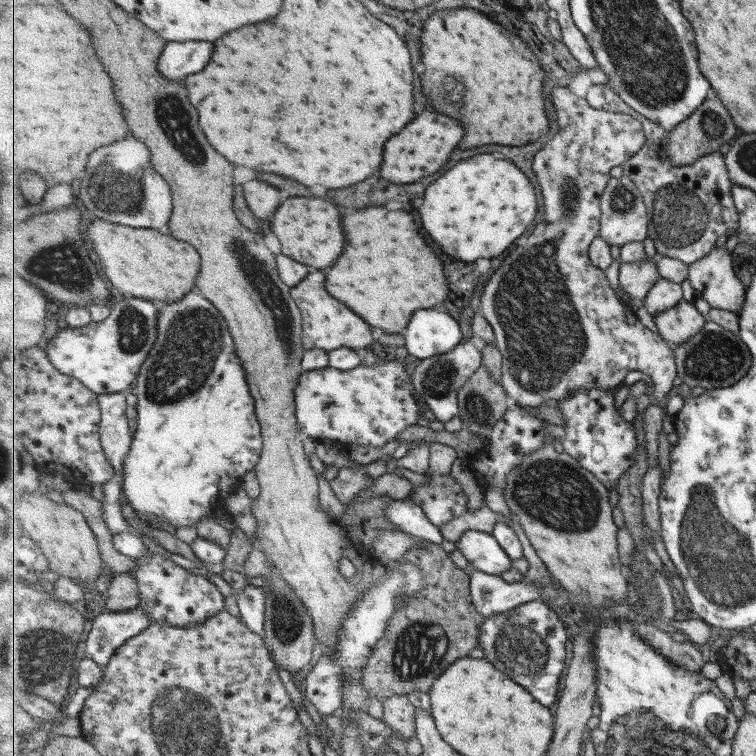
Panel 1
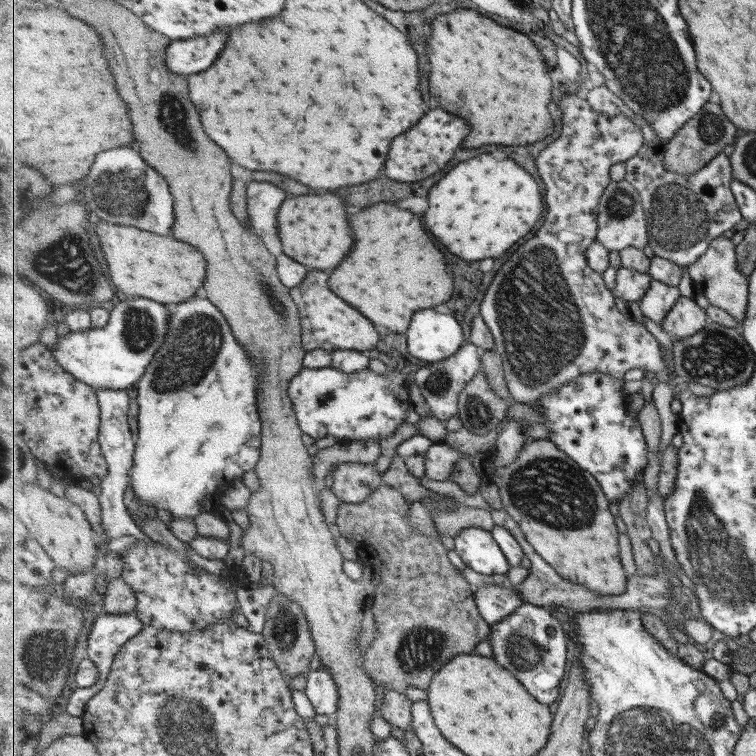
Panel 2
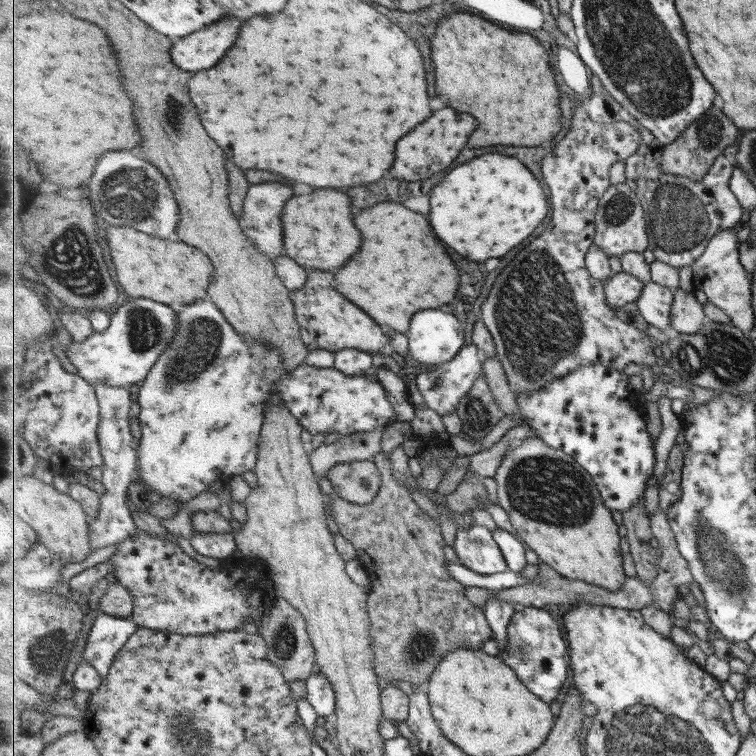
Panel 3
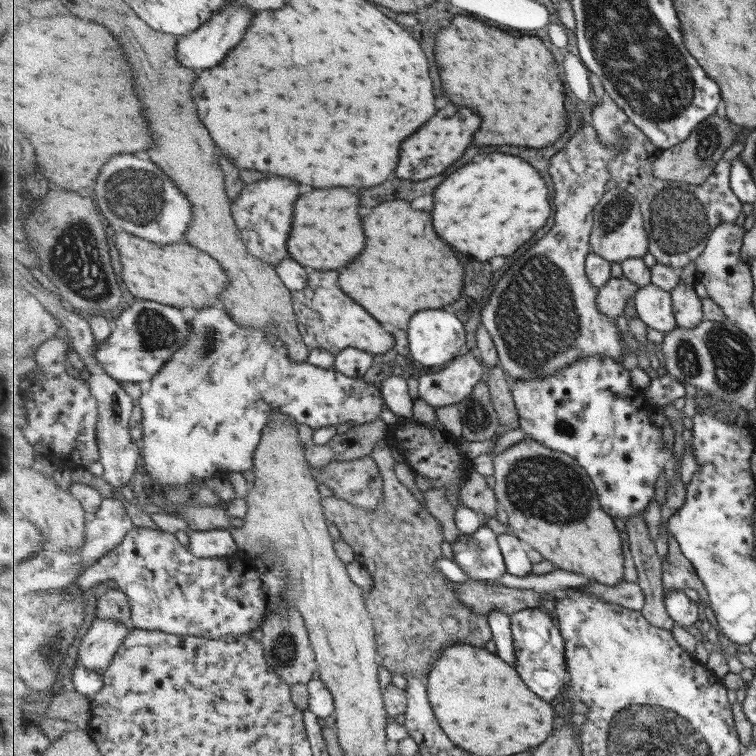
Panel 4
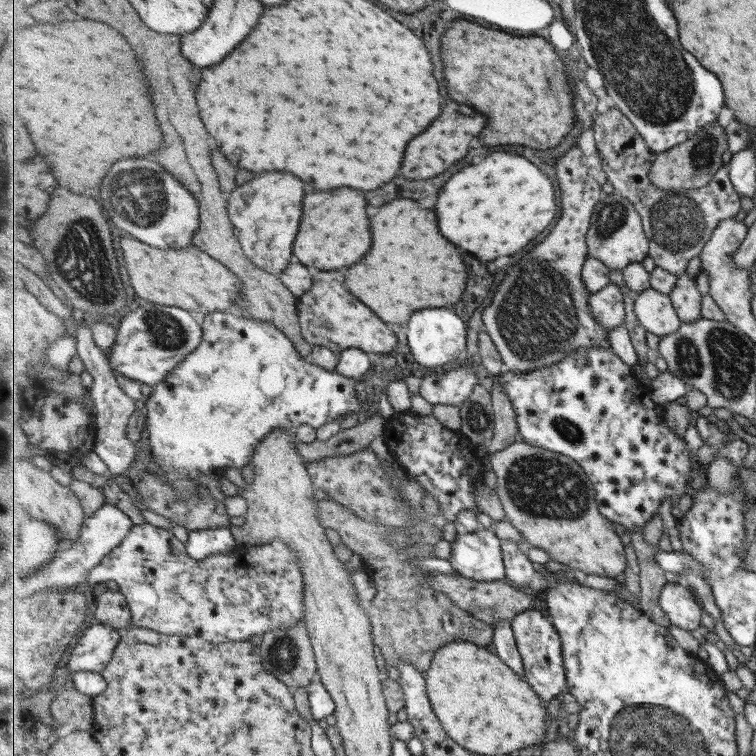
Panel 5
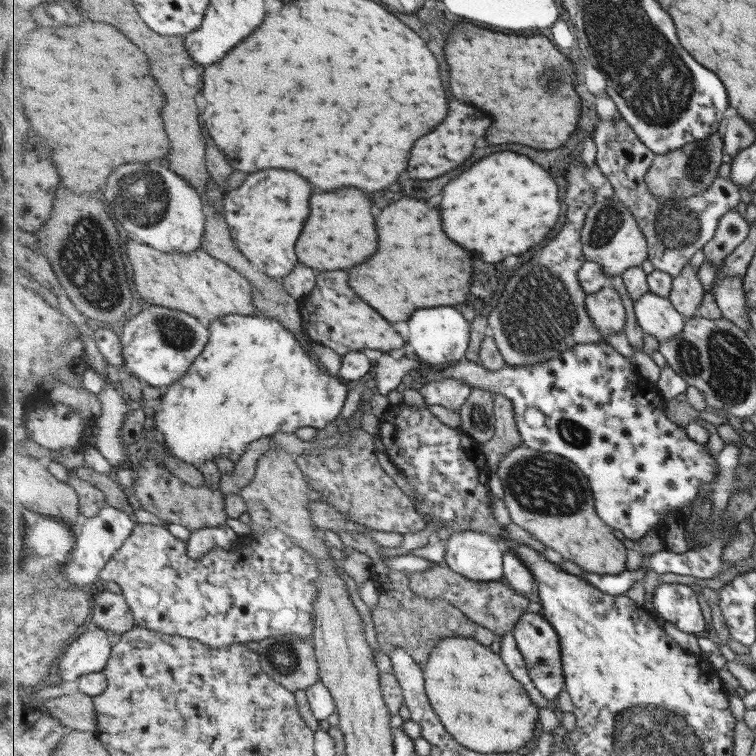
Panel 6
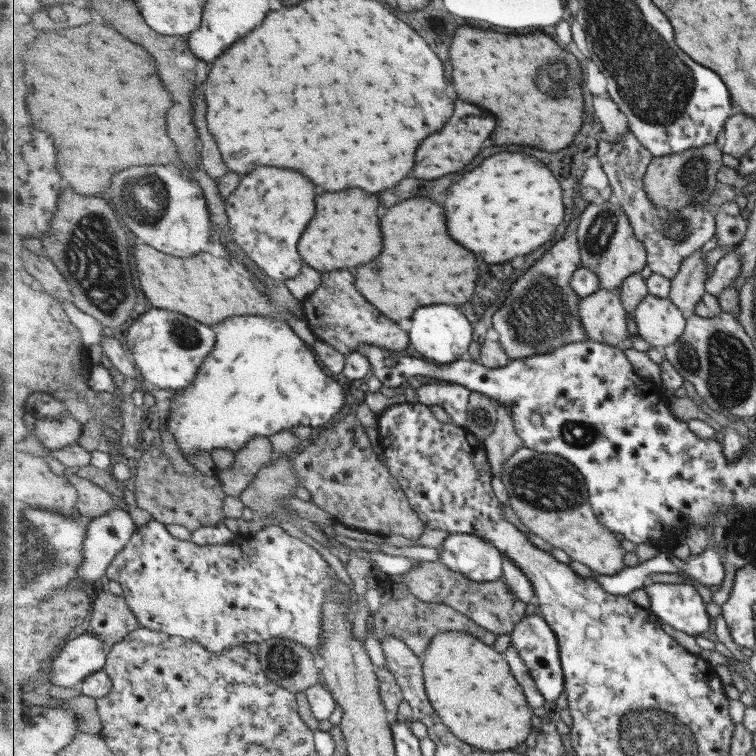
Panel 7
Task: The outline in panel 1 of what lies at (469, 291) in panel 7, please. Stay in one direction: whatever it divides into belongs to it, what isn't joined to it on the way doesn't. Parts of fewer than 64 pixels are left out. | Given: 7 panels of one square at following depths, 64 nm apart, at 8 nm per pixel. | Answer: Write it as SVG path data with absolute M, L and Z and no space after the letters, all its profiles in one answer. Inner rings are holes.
M385 206L363 208L345 216L343 224L347 224L351 244L343 260L331 268L327 290L339 296L343 304L351 304L371 326L387 332L403 332L415 310L433 308L447 300L449 280L443 262L425 242L409 212L387 210Z

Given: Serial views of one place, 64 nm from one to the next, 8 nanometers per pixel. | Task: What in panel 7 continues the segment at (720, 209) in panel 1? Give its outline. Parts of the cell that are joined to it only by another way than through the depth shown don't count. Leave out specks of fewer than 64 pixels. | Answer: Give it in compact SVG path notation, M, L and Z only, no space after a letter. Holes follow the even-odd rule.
M631 130L620 140L607 142L600 139L598 158L605 166L610 178L610 186L615 199L625 210L637 240L640 240L648 252L648 267L655 274L674 279L682 267L682 262L694 254L698 248L705 246L717 232L716 212L722 204L733 201L739 191L727 184L718 184L712 193L712 199L704 204L692 204L679 214L658 208L651 202L644 184L644 176L650 168L654 155L634 135Z

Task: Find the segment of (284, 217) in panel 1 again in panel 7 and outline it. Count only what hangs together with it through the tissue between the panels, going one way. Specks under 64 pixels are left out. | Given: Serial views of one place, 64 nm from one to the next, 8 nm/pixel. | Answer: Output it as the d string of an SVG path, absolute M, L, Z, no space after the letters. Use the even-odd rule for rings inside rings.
M361 188L321 194L319 212L298 244L299 252L303 252L303 258L307 260L305 264L317 268L319 272L331 272L373 262L383 252L383 232L379 226L377 208L379 196Z

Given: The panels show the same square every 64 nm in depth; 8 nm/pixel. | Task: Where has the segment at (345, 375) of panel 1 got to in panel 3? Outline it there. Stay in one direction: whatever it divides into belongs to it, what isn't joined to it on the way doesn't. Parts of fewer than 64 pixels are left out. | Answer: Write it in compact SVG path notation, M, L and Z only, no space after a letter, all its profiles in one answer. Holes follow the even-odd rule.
M202 299L197 301L193 305L178 307L180 318L180 326L178 326L178 335L175 337L174 342L164 352L162 358L155 364L154 370L150 372L150 375L143 380L139 385L138 404L140 406L140 428L141 438L138 441L140 443L139 451L139 479L143 486L147 489L145 493L150 499L156 500L158 498L172 498L177 504L178 510L182 505L187 504L191 498L199 496L201 492L211 491L211 484L215 484L217 480L228 481L235 474L243 475L246 472L253 471L256 468L258 462L258 456L261 454L261 436L264 433L265 423L267 422L266 406L272 398L273 392L281 391L282 400L286 407L291 409L293 416L296 416L305 429L311 435L322 433L338 432L338 434L350 435L353 433L360 433L363 431L374 431L375 428L385 428L393 422L397 422L397 413L389 400L387 391L384 386L381 386L381 382L377 379L375 374L366 373L361 376L347 376L346 373L341 372L339 369L331 368L317 368L307 363L300 364L295 370L287 371L282 359L282 350L279 347L269 347L265 343L257 343L254 345L251 339L246 339L243 334L237 332L236 328L230 323L224 312L218 308L218 306L211 299Z

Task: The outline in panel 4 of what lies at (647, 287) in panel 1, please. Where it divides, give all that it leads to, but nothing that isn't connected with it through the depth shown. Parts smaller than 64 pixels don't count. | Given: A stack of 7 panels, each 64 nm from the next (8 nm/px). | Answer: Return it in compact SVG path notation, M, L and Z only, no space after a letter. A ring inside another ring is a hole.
M626 276L612 278L599 289L598 307L611 318L619 318L625 312L625 302L637 296L639 286L631 282Z

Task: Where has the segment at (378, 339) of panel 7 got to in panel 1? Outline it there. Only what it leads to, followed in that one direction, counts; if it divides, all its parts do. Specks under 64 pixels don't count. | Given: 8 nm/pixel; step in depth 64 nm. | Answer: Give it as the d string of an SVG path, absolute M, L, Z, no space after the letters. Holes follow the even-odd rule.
M315 272L309 274L301 284L292 288L292 297L298 307L302 309L302 321L304 326L303 344L307 350L321 349L328 352L338 348L358 350L373 349L373 330L371 326L355 314L351 308L347 308L343 302L333 298L325 290L325 274Z

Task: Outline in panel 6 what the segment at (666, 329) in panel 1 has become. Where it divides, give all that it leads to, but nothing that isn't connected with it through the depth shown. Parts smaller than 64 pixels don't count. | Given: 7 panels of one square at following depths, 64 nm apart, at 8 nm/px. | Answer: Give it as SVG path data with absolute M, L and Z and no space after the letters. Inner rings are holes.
M687 263L681 274L674 277L672 292L668 298L688 321L699 314L698 308L702 306L706 294L699 280L698 268Z

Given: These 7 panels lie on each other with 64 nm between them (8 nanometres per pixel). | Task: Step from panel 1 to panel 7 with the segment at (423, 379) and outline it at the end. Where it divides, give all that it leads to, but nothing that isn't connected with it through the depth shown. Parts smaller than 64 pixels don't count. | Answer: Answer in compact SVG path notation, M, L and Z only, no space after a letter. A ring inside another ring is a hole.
M447 381L422 385L415 391L419 403L426 404L428 407L431 405L442 406L452 416L453 423L467 428L468 408L470 408L472 393L470 388Z

